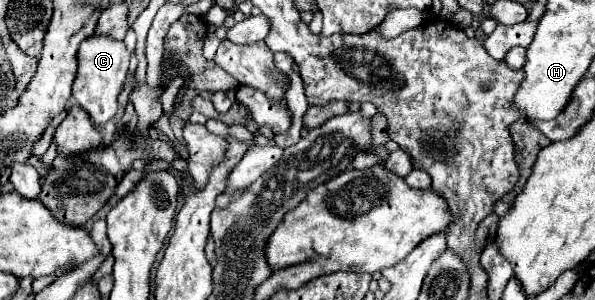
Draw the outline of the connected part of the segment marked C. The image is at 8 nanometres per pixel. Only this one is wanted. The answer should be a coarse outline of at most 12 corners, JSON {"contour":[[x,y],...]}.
{"contour":[[88,37],[72,99],[94,125],[118,111],[130,55],[122,41]]}

